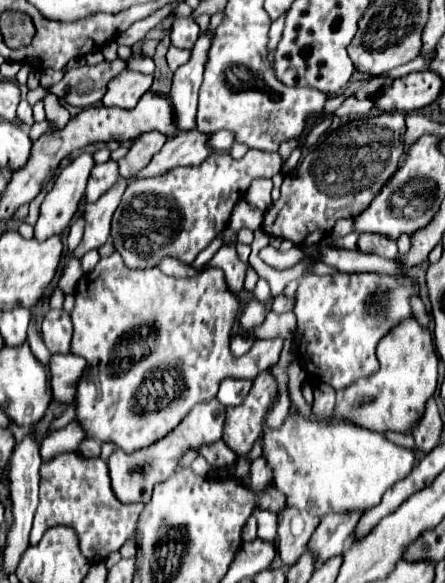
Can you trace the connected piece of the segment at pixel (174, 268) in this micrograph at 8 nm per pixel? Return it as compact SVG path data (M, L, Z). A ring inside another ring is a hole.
M165 256L159 262L159 270L169 274L169 276L179 276L179 278L185 278L185 276L195 276L197 270L189 268L189 266L184 266L179 260Z

